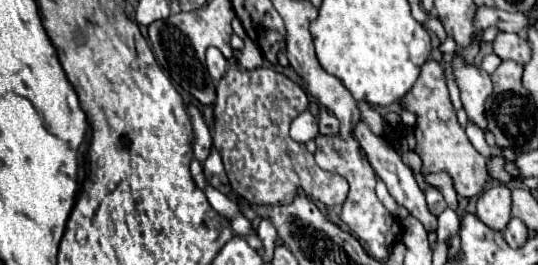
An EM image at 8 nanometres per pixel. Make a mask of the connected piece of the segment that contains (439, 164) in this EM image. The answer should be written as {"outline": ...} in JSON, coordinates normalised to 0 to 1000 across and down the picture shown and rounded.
{"outline":[[[794,230],[783,253],[783,283],[768,336],[745,374],[749,411],[775,426],[771,509],[775,509],[775,585],[786,608],[783,653],[831,653],[842,675],[842,706],[857,743],[883,743],[890,736],[911,675],[903,623],[911,592],[900,592],[883,566],[875,532],[868,525],[864,487],[853,472],[846,411],[835,374],[823,253],[812,230]]]}

